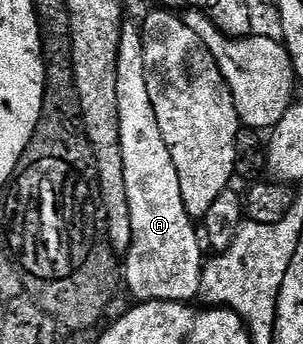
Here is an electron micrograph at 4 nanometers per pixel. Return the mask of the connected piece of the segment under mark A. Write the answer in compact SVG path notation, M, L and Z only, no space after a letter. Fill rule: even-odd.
M129 24L122 25L121 39L119 40L119 56L117 57L117 92L119 94L119 140L121 141L121 147L123 148L123 184L127 184L127 204L131 208L131 248L128 254L123 258L123 282L129 285L131 293L137 297L137 300L141 302L183 302L186 304L192 303L197 298L197 293L201 287L201 271L203 269L203 257L201 258L201 246L203 250L203 242L199 237L199 230L195 227L194 219L190 218L189 213L183 208L183 192L179 192L179 172L175 172L175 164L171 160L171 152L167 152L167 144L163 144L163 132L159 132L159 120L155 120L155 108L151 108L151 96L147 96L147 76L145 75L145 65L143 64L143 40L141 39L140 29L136 25L129 26Z

